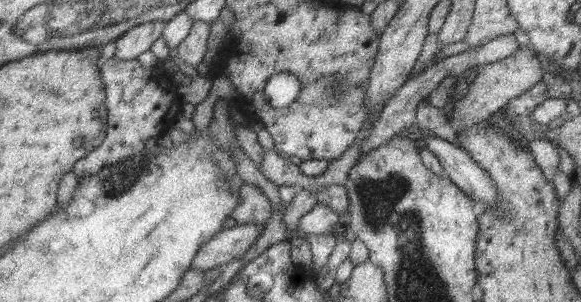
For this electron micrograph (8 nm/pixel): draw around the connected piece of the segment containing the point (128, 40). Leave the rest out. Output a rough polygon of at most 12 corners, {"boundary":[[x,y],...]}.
{"boundary":[[163,21],[126,30],[114,57],[136,59],[161,36]]}

